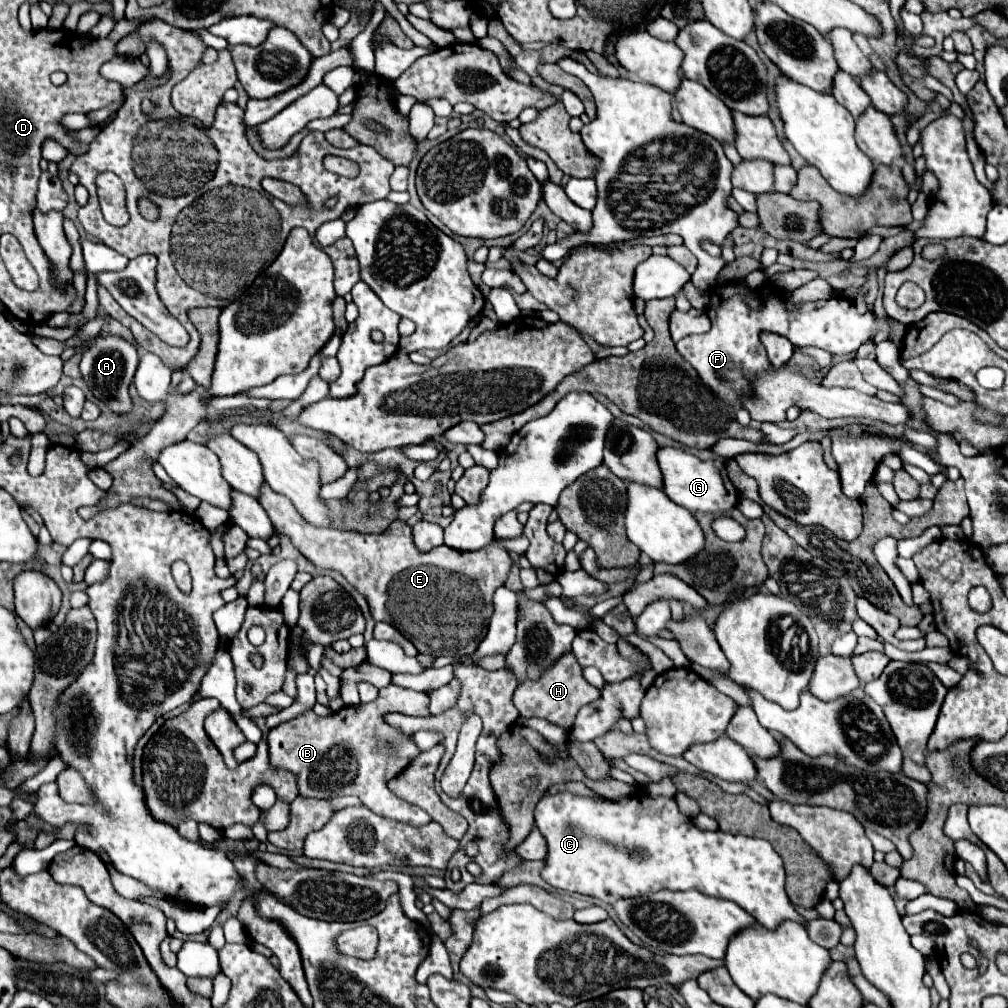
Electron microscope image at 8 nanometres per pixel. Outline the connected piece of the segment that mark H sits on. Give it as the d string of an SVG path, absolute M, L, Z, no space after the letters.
M570 652L562 654L562 658L558 658L558 662L554 662L554 666L550 666L550 670L538 678L538 682L522 682L522 686L518 686L514 692L514 704L520 716L538 716L570 730L578 710L594 702L598 696L600 690L584 680L582 666L578 666L574 654Z

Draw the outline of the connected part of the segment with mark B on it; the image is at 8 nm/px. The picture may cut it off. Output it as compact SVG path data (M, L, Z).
M390 684L380 690L374 702L344 706L330 716L316 716L312 710L306 710L270 730L270 764L274 768L290 770L296 774L300 796L356 796L362 800L362 804L384 818L424 826L430 822L428 814L422 808L394 796L394 792L386 788L390 778L396 778L406 766L410 766L420 750L412 736L402 734L394 726L386 724L384 716L392 712L406 716L428 716L428 702L430 698L424 692L414 692Z

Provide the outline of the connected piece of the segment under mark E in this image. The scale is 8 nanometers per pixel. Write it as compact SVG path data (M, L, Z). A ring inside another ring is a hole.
M266 482L262 484L258 502L266 510L268 518L272 520L274 528L280 534L286 534L292 538L294 546L318 568L322 570L338 570L344 574L344 578L358 588L362 596L366 596L372 616L376 622L386 622L400 630L416 648L434 648L434 650L476 650L482 638L488 630L488 620L492 616L492 594L498 586L502 586L508 578L512 560L508 550L500 544L500 540L490 542L490 546L484 546L476 552L458 552L450 550L448 546L436 546L430 552L418 552L412 536L410 526L406 522L392 522L390 528L384 534L356 534L346 532L338 528L316 528L308 526L308 522L302 522L302 516L298 510L294 510L294 504L270 490Z

